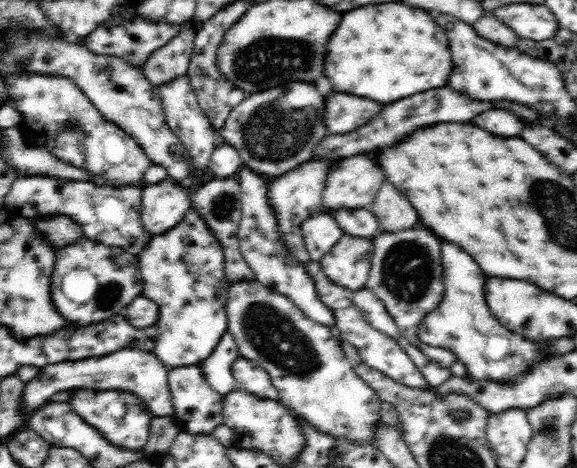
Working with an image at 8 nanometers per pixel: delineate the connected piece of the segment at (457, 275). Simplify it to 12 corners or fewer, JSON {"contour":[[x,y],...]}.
{"contour":[[445,242],[444,297],[421,343],[473,381],[517,383],[551,357],[491,314],[487,276]]}

